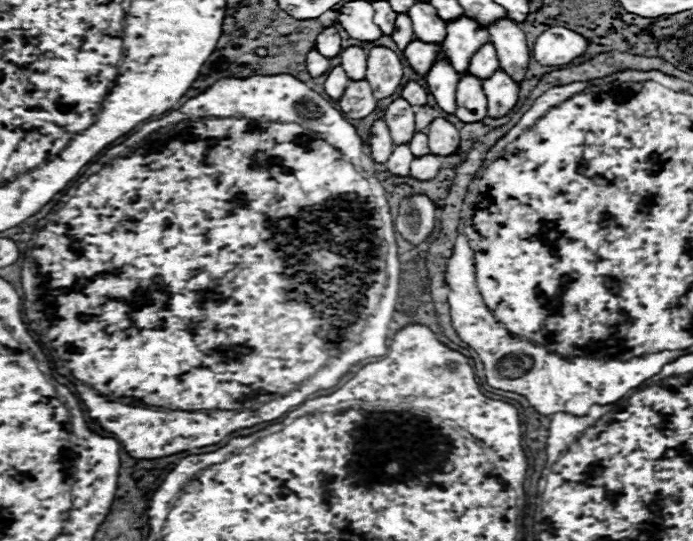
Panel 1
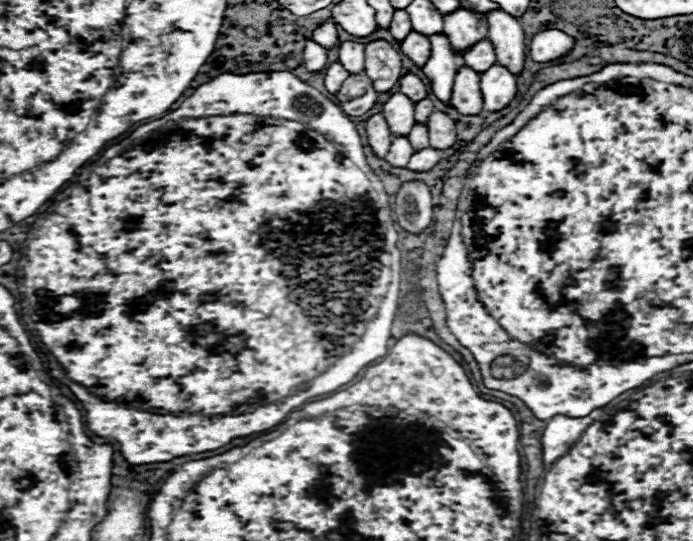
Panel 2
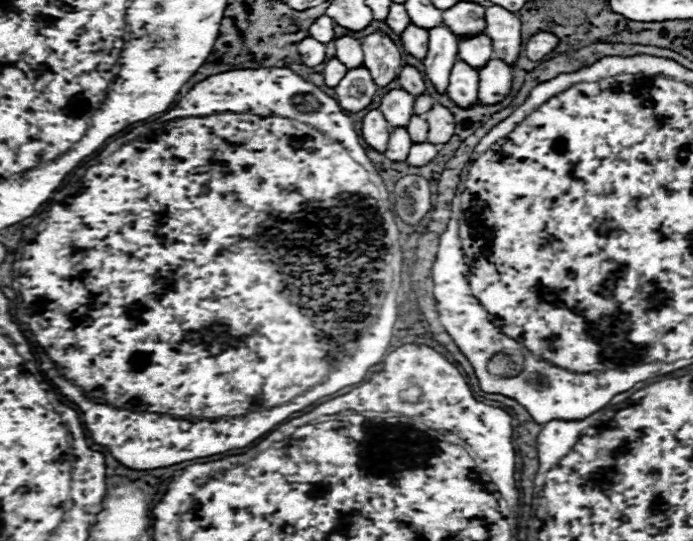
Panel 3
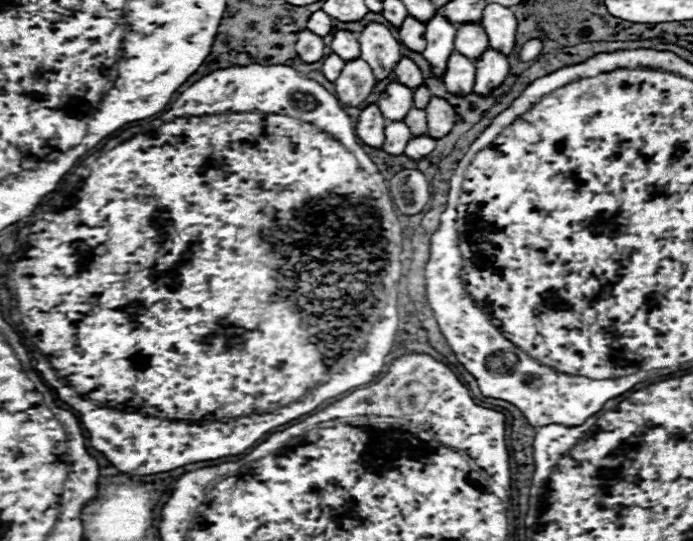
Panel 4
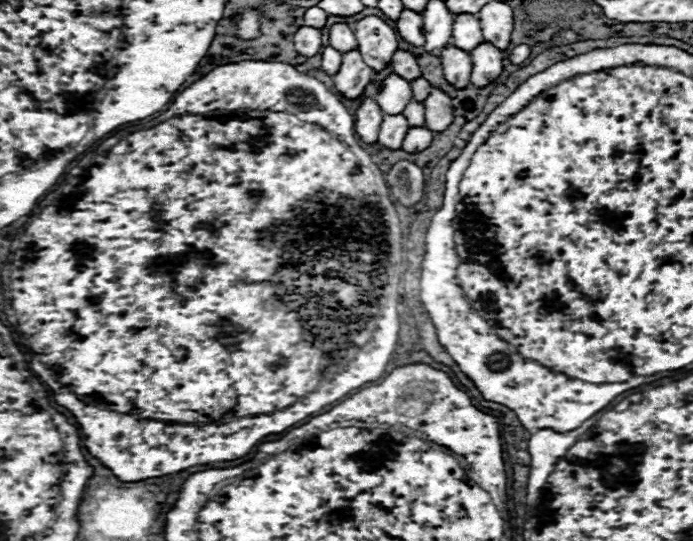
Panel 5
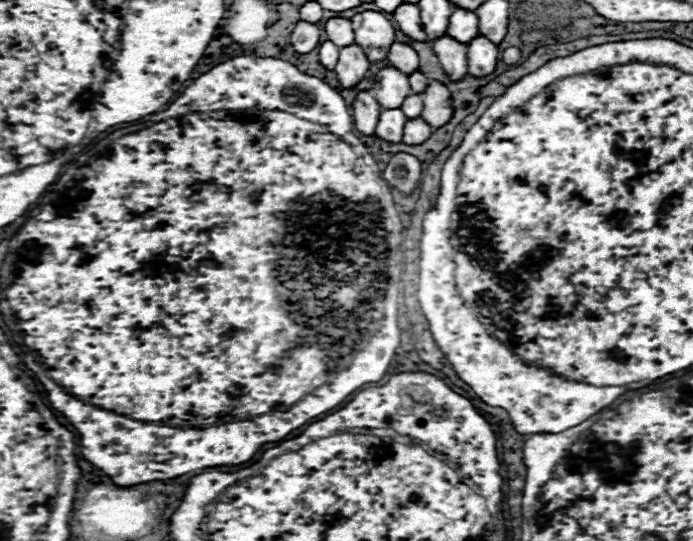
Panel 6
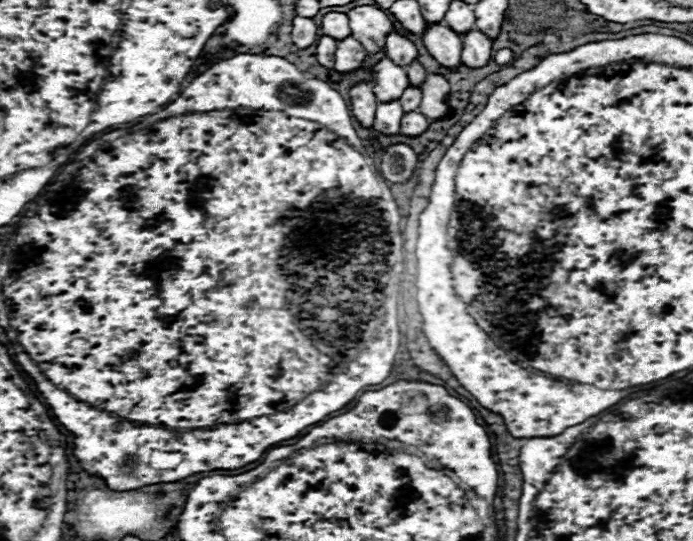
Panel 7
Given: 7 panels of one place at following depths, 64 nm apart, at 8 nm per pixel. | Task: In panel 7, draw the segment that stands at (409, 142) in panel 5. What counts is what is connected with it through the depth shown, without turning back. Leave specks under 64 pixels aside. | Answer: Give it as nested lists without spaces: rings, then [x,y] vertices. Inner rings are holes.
[[[414,112],[414,114],[404,114],[404,118],[402,118],[402,126],[400,126],[400,132],[404,134],[404,136],[410,136],[410,138],[414,138],[414,136],[420,136],[420,134],[424,134],[426,132],[426,128],[428,128],[428,118],[426,116],[422,116],[420,112]]]

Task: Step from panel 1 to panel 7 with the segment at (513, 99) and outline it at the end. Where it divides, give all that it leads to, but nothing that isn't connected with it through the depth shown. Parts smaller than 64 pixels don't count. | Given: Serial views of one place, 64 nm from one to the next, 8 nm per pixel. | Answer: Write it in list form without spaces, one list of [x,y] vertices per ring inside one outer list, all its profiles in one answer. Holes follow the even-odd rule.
[[[472,30],[462,38],[462,62],[468,68],[482,68],[492,60],[492,40],[478,30]]]

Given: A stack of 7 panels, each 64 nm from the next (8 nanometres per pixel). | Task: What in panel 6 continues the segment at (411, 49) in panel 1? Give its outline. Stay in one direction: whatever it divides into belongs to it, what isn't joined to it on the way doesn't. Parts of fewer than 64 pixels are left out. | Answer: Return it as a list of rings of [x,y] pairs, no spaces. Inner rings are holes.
[[[402,4],[396,12],[394,12],[394,22],[398,24],[398,28],[412,40],[416,42],[426,42],[426,32],[424,32],[424,24],[420,20],[420,10],[418,6],[410,6],[410,4]]]

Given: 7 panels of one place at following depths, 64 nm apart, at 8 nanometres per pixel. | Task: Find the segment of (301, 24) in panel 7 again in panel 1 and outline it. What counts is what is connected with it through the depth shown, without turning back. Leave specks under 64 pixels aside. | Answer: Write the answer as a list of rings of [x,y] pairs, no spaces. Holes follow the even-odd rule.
[[[312,50],[306,58],[306,70],[312,78],[318,78],[330,70],[330,60],[326,56],[322,56],[318,50]]]

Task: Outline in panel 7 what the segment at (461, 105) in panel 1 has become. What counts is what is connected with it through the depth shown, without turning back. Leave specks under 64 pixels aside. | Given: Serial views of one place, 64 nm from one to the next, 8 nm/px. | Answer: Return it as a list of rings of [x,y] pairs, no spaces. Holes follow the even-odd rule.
[[[430,26],[422,36],[428,52],[446,68],[456,70],[462,64],[462,38],[448,26]]]

